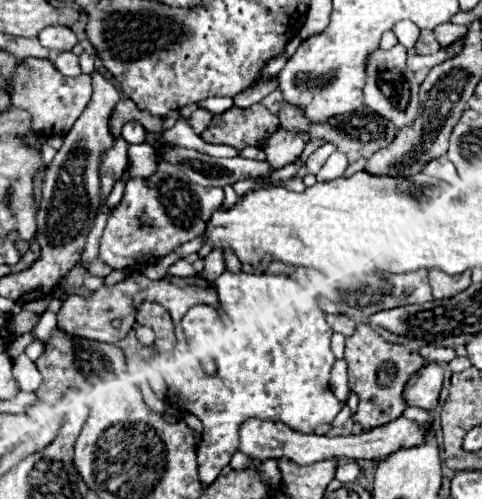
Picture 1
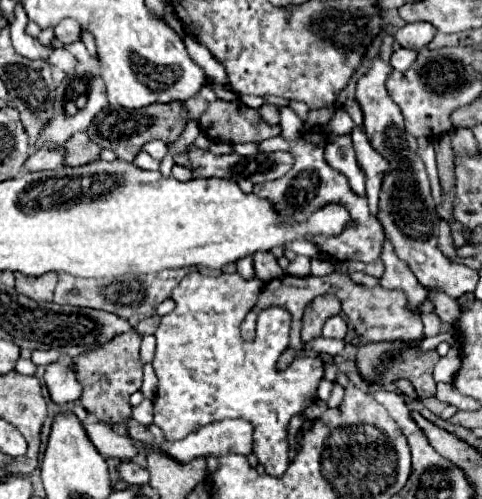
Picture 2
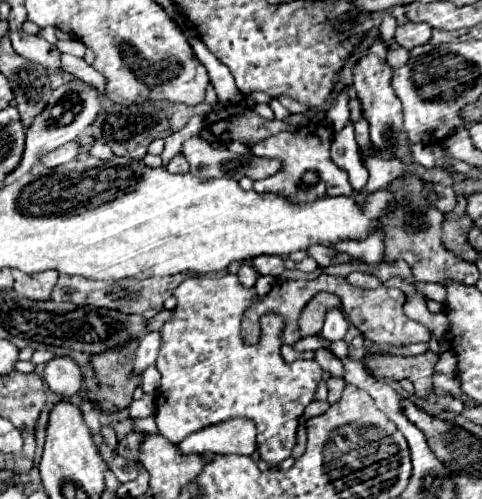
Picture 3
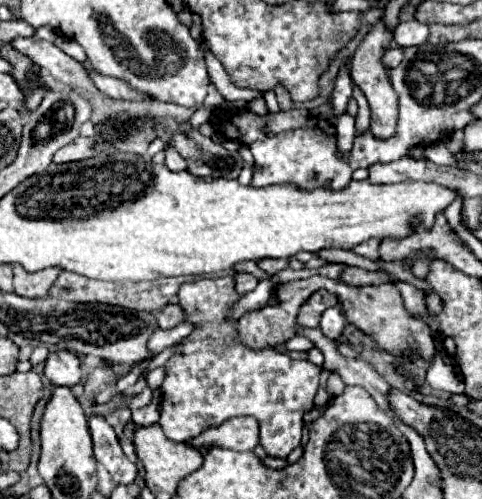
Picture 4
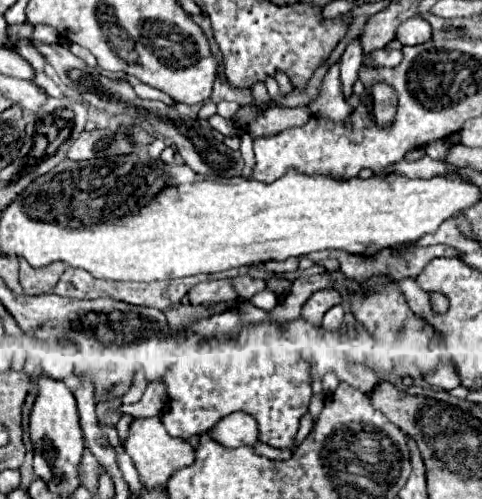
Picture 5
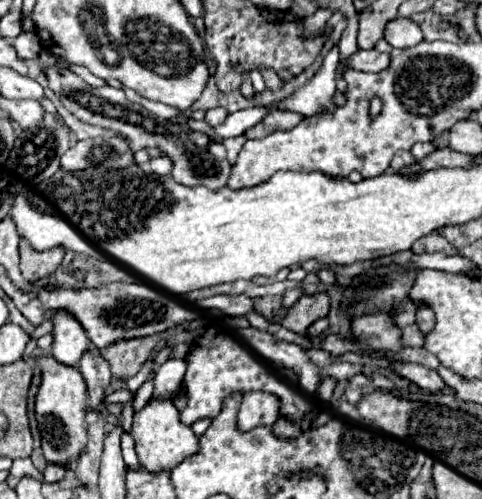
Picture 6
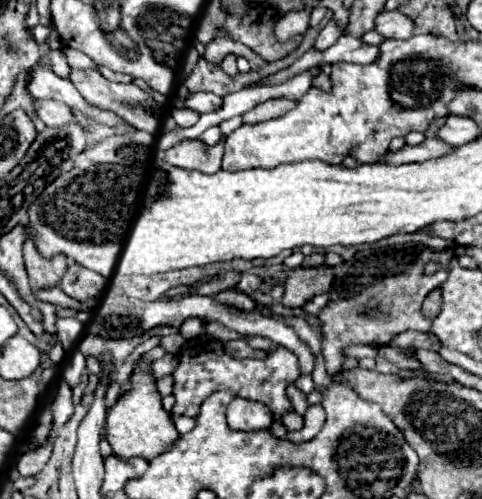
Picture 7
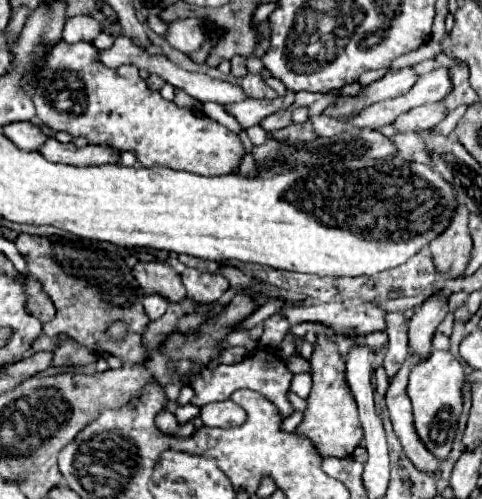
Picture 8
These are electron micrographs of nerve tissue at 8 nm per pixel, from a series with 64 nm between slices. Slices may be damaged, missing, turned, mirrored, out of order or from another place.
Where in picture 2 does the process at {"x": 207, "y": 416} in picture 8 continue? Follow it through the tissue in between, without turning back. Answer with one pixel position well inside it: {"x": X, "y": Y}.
{"x": 234, "y": 437}

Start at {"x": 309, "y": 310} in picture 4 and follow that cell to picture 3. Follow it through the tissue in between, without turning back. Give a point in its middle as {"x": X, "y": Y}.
{"x": 311, "y": 320}

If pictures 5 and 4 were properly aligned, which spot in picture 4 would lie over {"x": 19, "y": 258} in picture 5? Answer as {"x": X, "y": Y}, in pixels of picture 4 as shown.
{"x": 14, "y": 258}

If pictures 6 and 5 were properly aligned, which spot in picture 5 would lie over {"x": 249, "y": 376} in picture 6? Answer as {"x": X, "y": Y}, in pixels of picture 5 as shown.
{"x": 235, "y": 391}

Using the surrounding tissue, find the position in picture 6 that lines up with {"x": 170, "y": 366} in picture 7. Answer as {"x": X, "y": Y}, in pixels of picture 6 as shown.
{"x": 190, "y": 358}

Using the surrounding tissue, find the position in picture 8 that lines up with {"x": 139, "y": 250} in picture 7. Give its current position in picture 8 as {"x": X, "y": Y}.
{"x": 329, "y": 256}

